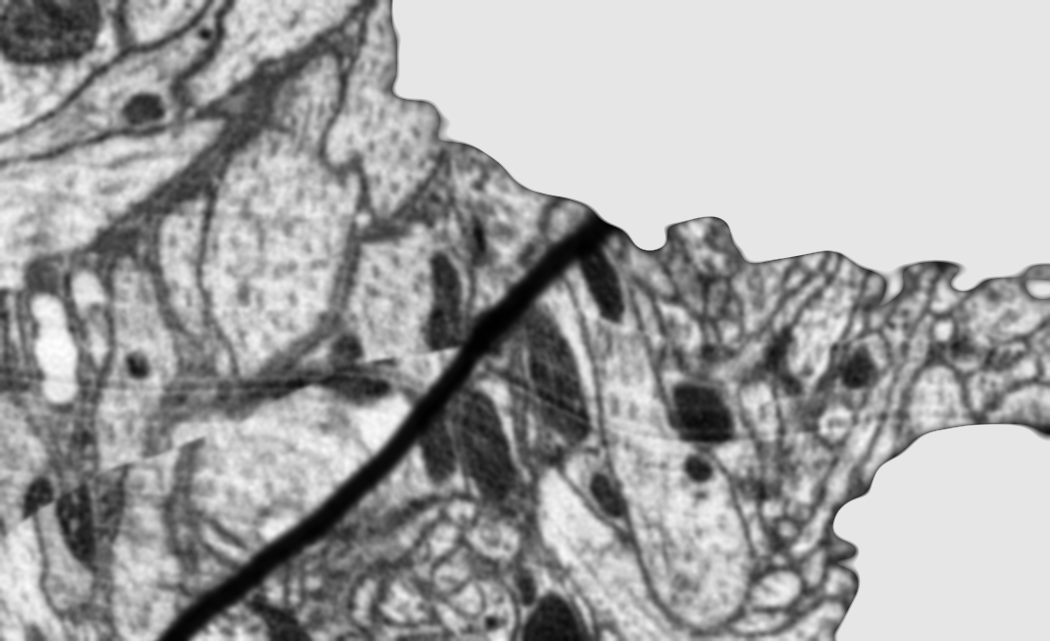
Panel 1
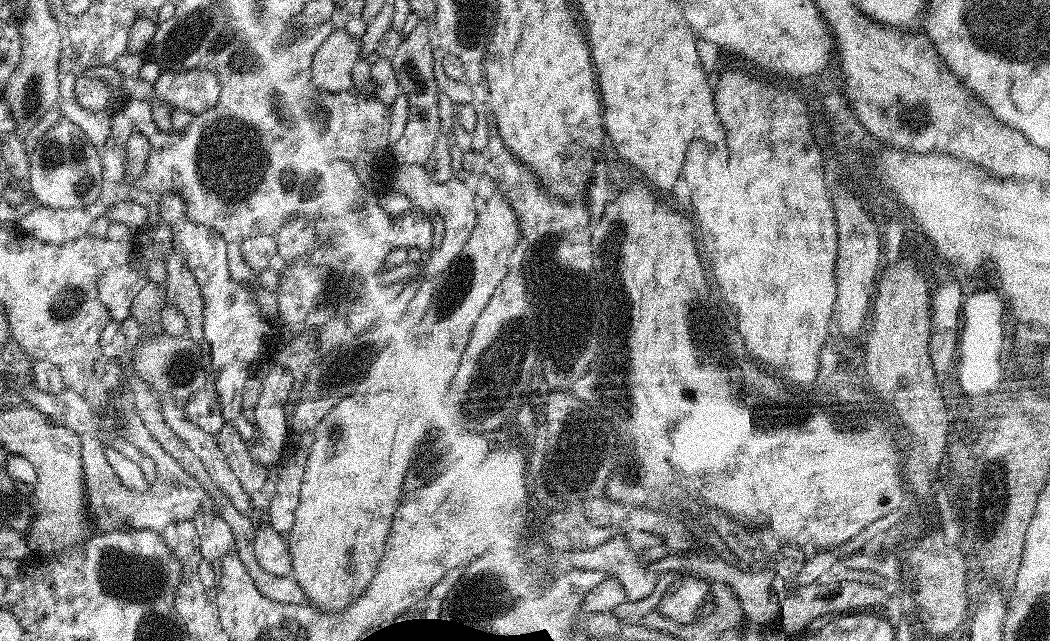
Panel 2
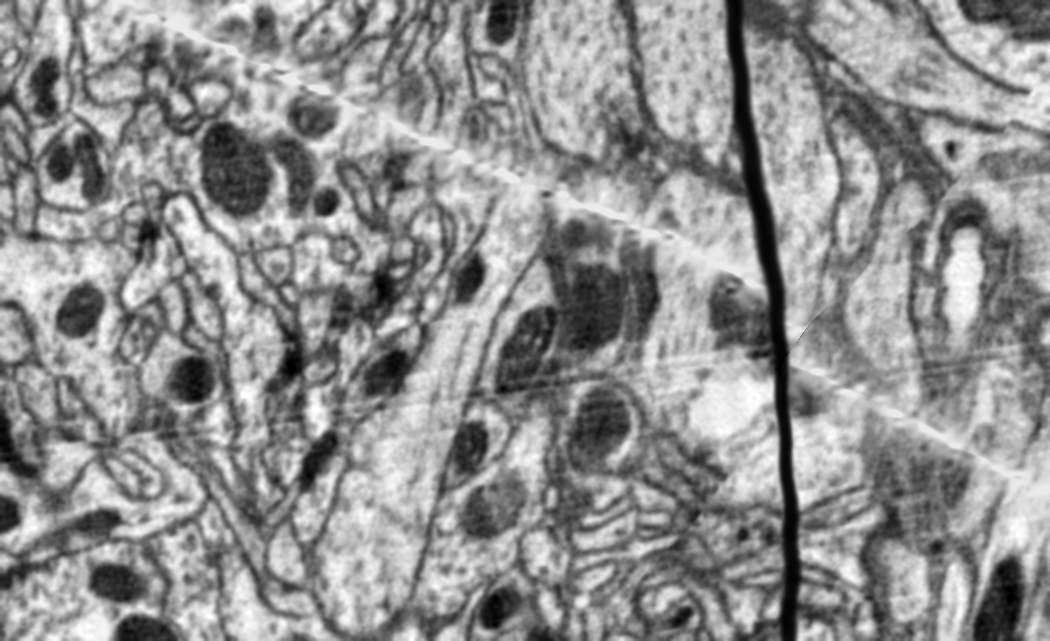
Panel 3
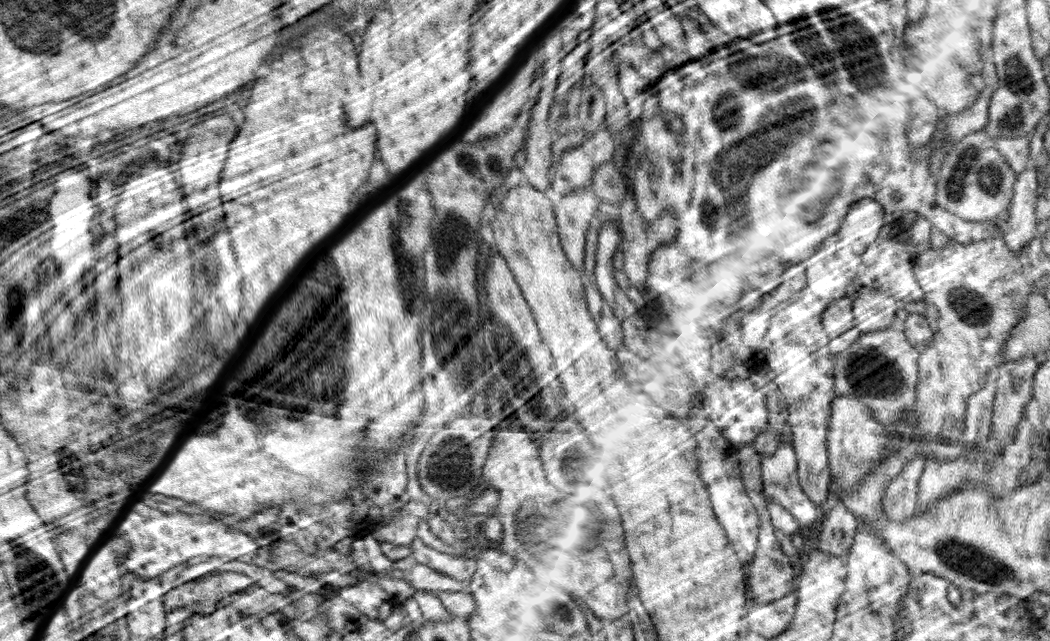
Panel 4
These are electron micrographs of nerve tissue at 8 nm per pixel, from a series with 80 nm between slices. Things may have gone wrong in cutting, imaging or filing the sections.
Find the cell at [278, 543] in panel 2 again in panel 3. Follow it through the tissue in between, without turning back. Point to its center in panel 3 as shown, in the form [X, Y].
[285, 559]

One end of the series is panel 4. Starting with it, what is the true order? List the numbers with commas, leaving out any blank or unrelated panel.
4, 3, 2, 1

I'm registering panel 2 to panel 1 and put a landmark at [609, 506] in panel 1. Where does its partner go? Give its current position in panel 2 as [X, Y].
[419, 472]

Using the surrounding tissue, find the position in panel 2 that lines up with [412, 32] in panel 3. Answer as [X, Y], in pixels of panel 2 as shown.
[380, 28]

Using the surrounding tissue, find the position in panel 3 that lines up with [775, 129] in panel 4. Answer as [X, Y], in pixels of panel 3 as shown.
[269, 124]

